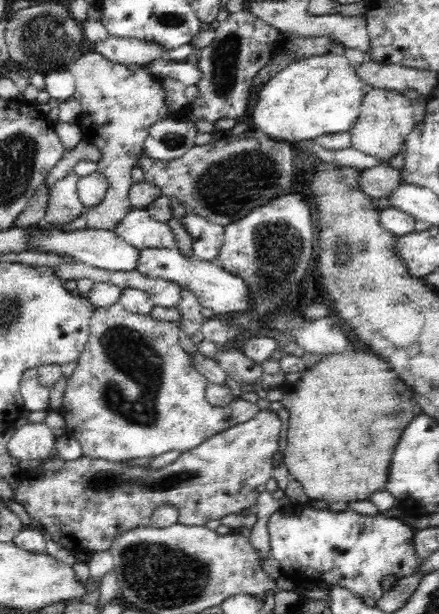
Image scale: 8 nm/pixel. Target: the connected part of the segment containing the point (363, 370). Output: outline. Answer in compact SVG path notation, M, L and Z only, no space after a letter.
M370 351L351 352L343 357L327 354L313 368L300 374L299 381L282 386L285 396L281 404L289 412L287 444L283 450L289 476L301 484L310 500L351 502L367 500L367 496L381 490L388 480L388 469L395 447L405 426L413 420L411 390L405 386L387 362Z

